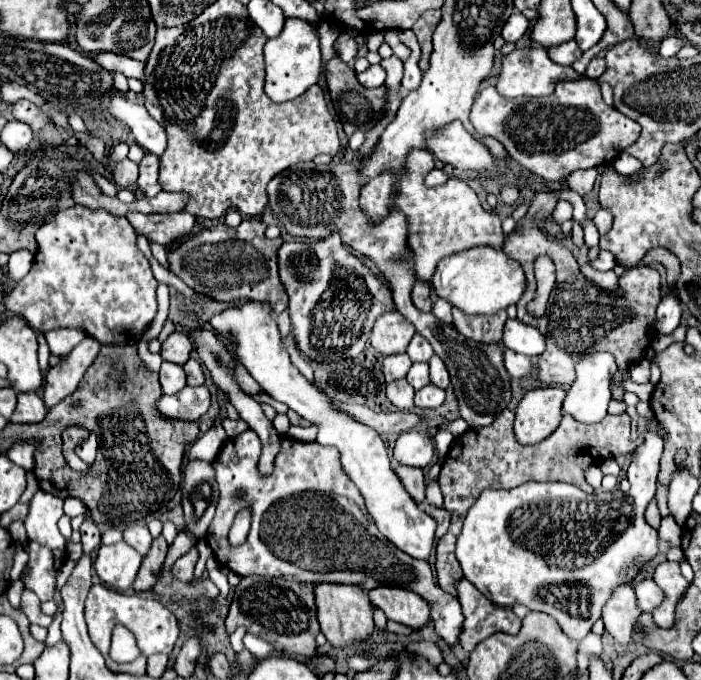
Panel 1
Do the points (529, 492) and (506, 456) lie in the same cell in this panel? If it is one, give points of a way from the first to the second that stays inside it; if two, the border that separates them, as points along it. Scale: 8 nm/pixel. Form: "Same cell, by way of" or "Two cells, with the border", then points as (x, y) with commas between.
Two cells, with the border (461, 533), (468, 509), (489, 488), (510, 490), (528, 481), (564, 482), (571, 483), (589, 494), (593, 492)

